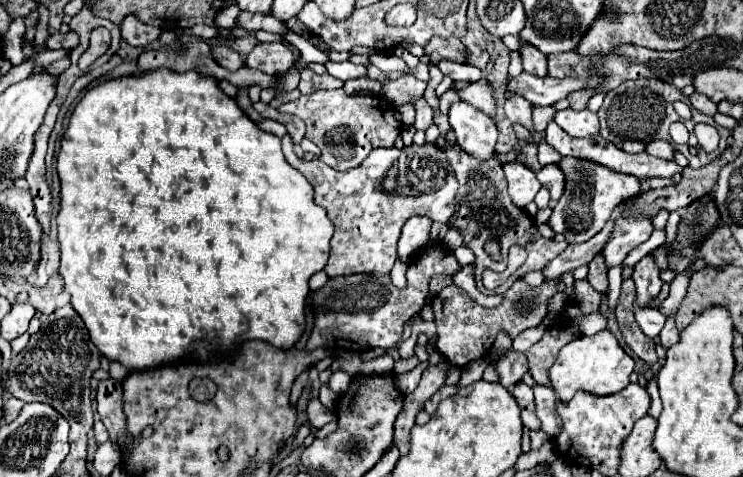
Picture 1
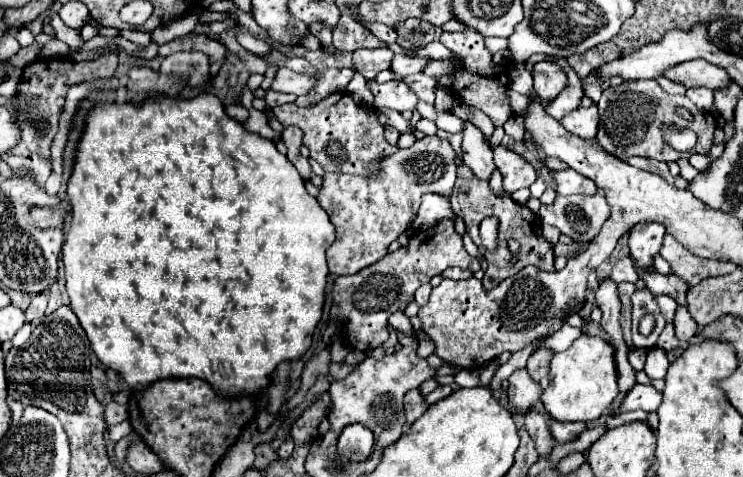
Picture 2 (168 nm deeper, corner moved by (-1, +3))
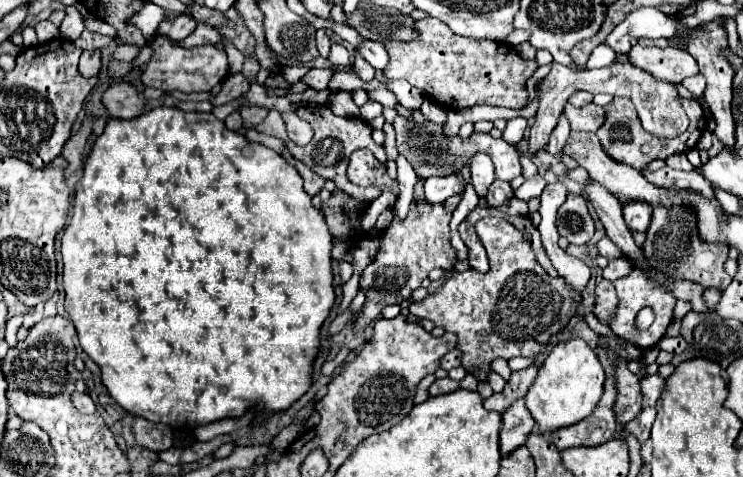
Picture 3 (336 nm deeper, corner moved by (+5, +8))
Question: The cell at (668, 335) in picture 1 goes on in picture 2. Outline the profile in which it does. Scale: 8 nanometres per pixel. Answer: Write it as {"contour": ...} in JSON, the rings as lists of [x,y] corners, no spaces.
{"contour":[[[678,306],[676,316],[674,316],[674,330],[676,330],[676,338],[680,342],[688,342],[698,332],[698,326],[692,320],[692,316],[688,314],[686,306]]]}

